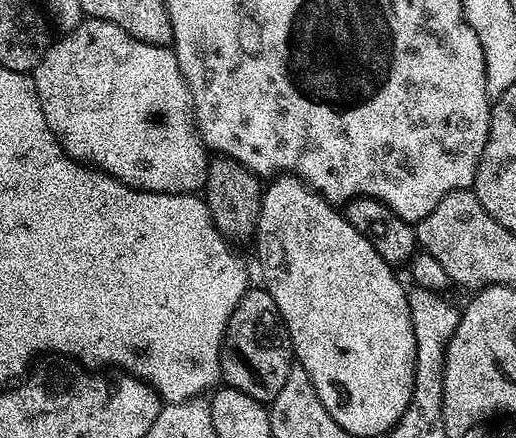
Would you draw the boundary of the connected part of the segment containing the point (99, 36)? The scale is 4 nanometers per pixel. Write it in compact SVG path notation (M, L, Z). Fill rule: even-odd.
M84 19L73 31L64 33L59 39L55 39L48 45L47 52L41 62L35 67L33 79L37 90L38 101L41 102L41 110L49 128L58 137L60 144L66 150L68 156L80 163L96 167L107 175L114 177L130 188L140 192L153 193L185 193L187 195L200 191L207 181L207 167L210 164L209 152L206 145L200 139L198 129L194 124L194 113L191 110L191 94L188 84L181 74L180 63L174 51L166 45L143 43L126 34L115 23L105 22L101 19Z

